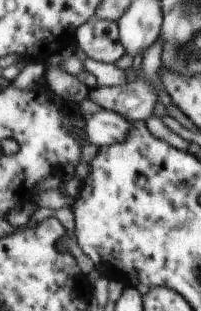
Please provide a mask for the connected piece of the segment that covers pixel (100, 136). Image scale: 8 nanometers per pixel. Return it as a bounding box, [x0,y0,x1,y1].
[82,109,130,146]

